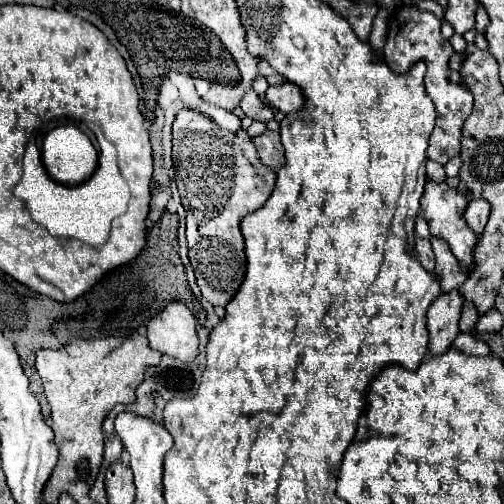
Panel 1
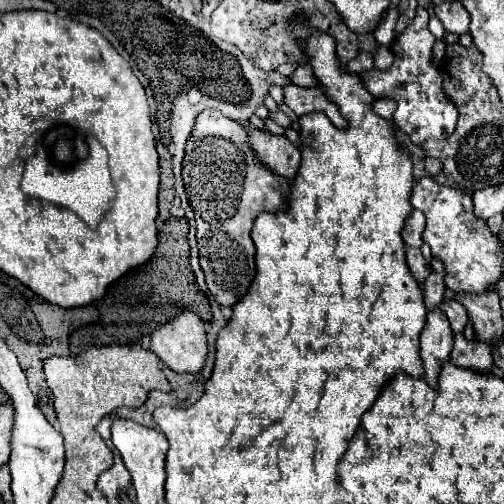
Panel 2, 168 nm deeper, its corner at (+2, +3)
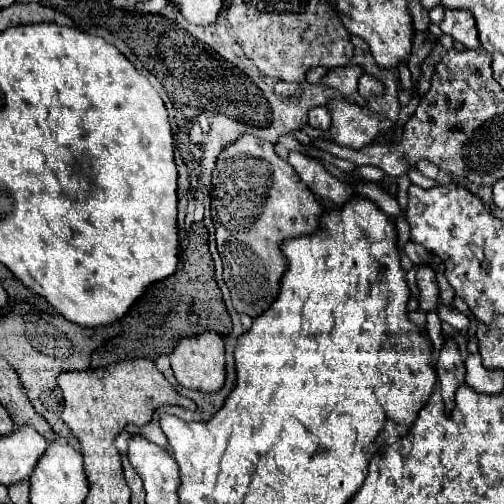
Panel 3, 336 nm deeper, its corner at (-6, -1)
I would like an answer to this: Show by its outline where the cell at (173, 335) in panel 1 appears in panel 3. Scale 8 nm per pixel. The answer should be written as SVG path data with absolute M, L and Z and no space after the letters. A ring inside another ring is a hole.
M206 331L196 337L184 337L178 341L176 349L170 353L170 363L178 383L186 389L196 389L202 393L214 393L222 389L226 381L226 357L224 341L216 331Z

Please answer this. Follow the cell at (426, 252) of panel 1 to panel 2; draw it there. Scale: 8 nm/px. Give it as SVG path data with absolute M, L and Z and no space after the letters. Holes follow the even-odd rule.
M414 247L406 249L406 259L408 259L408 267L410 267L412 275L416 277L416 281L418 283L424 283L426 277L430 275L430 271L432 271L428 259L422 255L420 249L414 249Z

